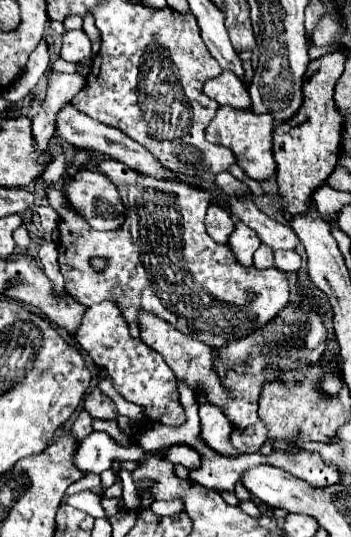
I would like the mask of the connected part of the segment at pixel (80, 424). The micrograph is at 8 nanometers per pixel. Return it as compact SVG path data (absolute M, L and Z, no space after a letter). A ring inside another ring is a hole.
M82 409L82 411L78 413L74 425L72 425L72 433L76 433L78 439L84 439L84 437L88 437L92 431L94 431L94 429L92 429L92 417L90 417L90 413L88 413L86 409Z

